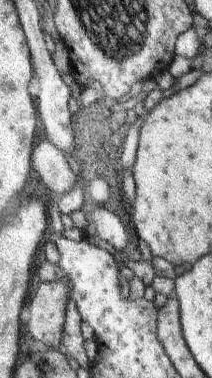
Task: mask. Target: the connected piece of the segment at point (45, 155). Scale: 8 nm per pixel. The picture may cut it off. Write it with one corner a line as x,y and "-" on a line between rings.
48,139
33,149
31,159
33,171
57,197
67,193
78,178
69,167
63,152

